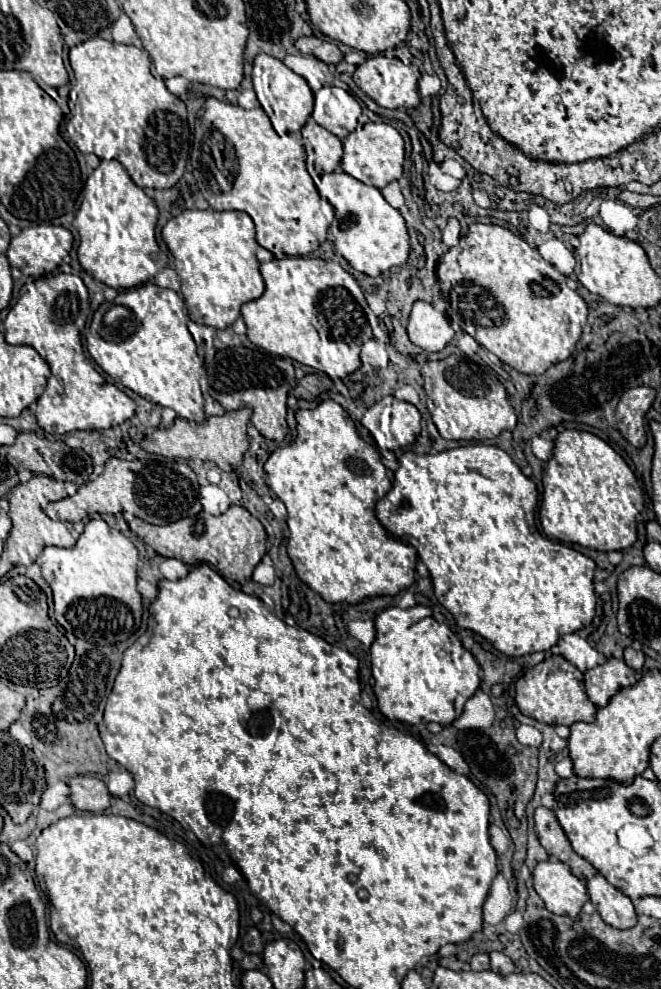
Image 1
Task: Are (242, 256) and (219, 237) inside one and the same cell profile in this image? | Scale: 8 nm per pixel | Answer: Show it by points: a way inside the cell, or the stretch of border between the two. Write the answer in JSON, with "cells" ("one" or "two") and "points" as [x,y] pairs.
{"cells":"one","points":[[243,252]]}

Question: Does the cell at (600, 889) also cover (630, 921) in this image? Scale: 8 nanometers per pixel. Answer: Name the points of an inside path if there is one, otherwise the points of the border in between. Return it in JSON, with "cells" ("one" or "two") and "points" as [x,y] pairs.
{"cells":"one","points":[[608,893],[613,903],[624,916]]}

